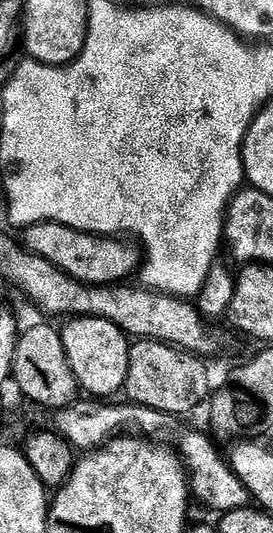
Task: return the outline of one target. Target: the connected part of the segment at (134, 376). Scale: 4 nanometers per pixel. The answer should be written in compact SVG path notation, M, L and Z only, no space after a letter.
M136 339L128 348L128 368L123 394L129 404L145 406L173 417L188 415L195 407L205 406L209 398L208 367L203 358L180 347L156 339Z

